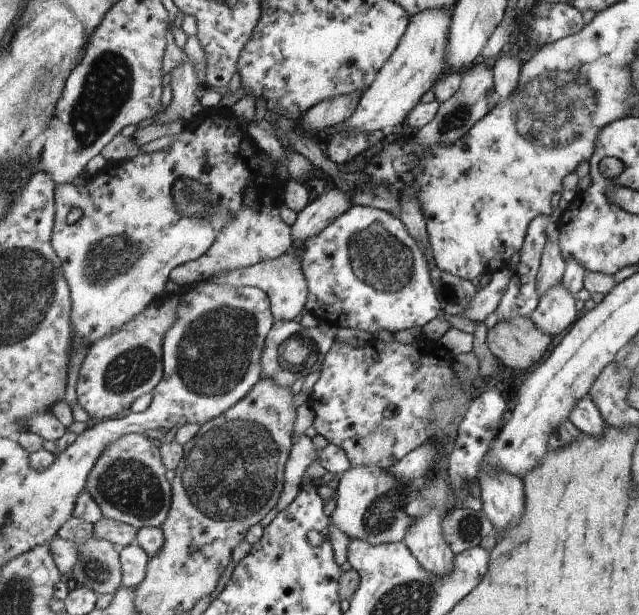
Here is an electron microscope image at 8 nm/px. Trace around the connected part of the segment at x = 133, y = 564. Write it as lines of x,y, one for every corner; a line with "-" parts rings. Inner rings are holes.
137,543
120,550
122,586
136,589
146,579
152,558

